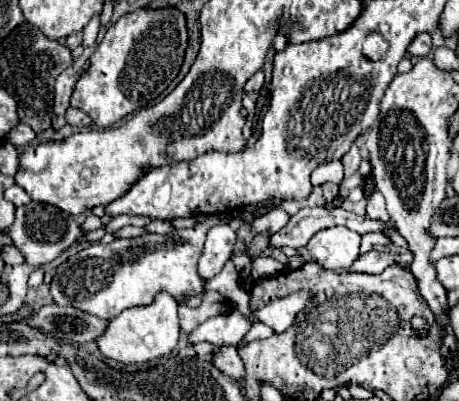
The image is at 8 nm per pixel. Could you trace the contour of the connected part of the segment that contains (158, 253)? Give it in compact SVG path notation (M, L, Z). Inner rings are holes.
M213 214L197 227L173 227L167 235L115 239L109 245L93 243L57 267L51 281L51 297L57 305L73 305L105 321L117 317L129 307L153 303L161 291L173 295L177 303L187 303L191 297L205 293L207 281L197 275L197 261L205 245L205 233L209 227L229 221L228 214Z

